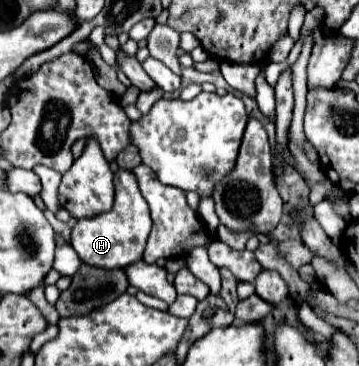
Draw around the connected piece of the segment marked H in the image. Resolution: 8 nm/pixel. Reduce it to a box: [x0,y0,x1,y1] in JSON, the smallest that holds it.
[71,170,151,270]

